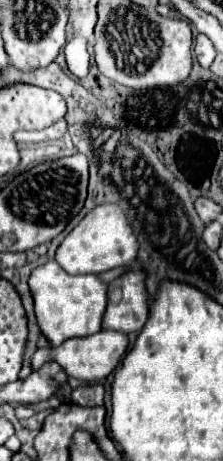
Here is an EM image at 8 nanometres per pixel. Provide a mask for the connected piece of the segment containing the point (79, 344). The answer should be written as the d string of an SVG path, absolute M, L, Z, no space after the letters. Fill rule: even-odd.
M101 330L97 334L85 336L85 338L71 338L69 342L63 342L57 348L51 350L37 350L31 356L31 370L39 370L43 366L43 362L47 362L49 358L57 360L63 370L67 372L67 376L79 378L79 380L87 380L87 382L99 382L105 380L121 362L123 354L129 348L129 336L125 332L117 332L117 330Z

